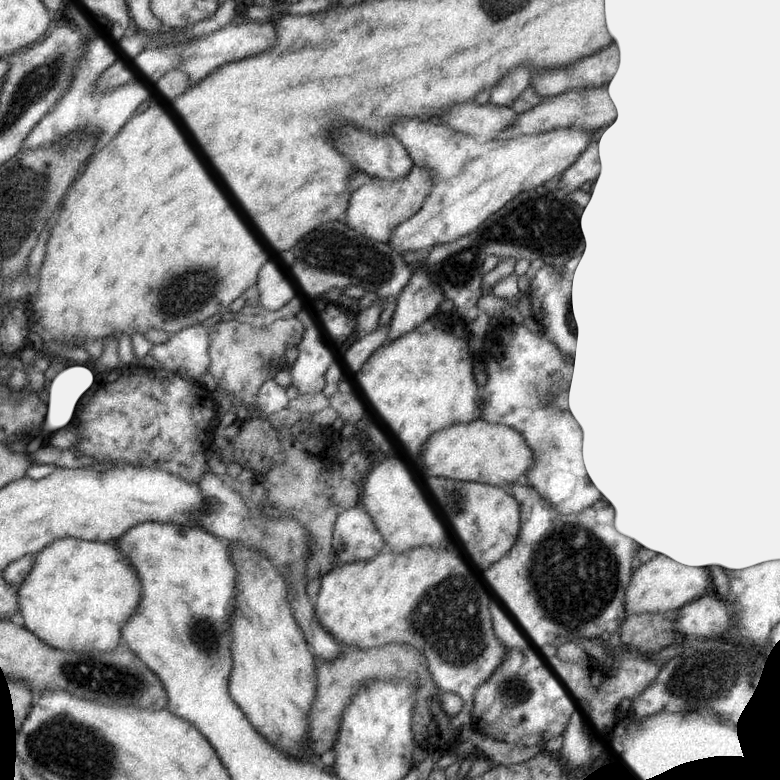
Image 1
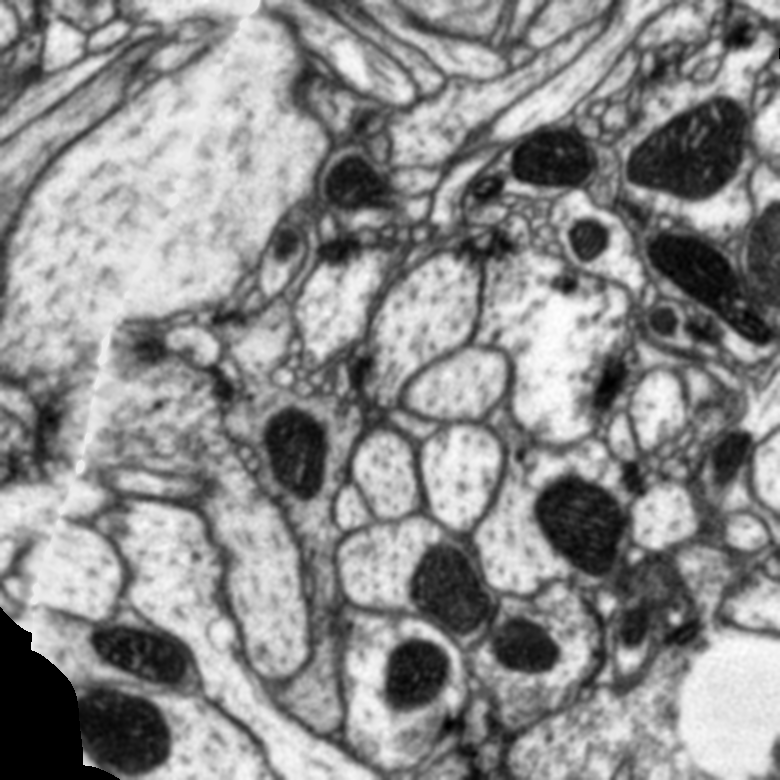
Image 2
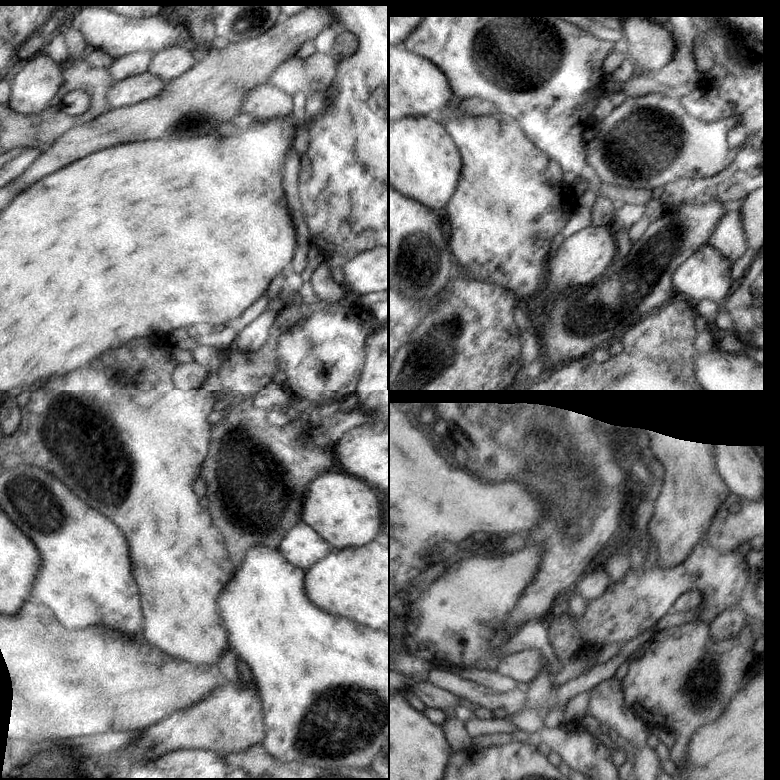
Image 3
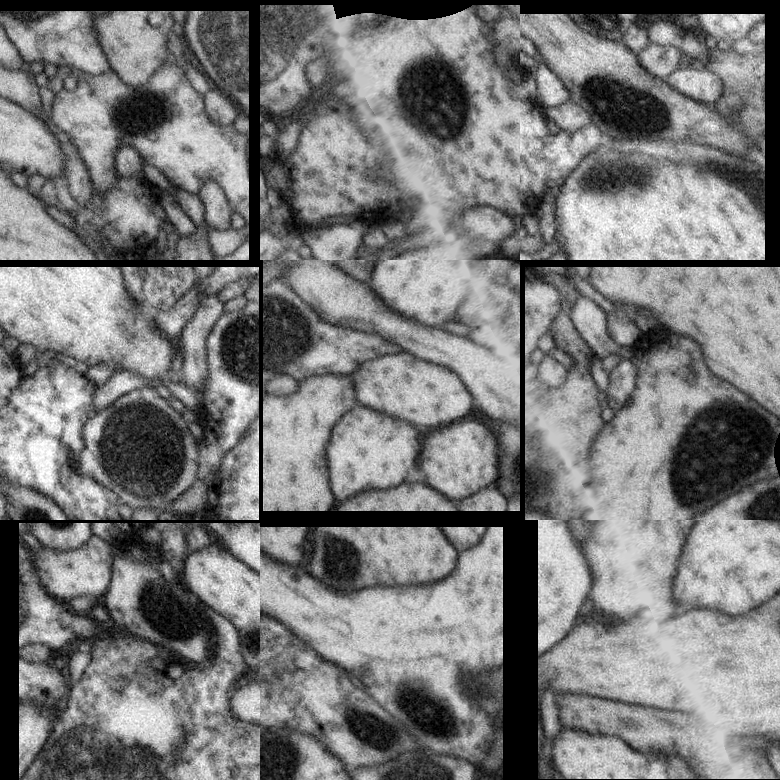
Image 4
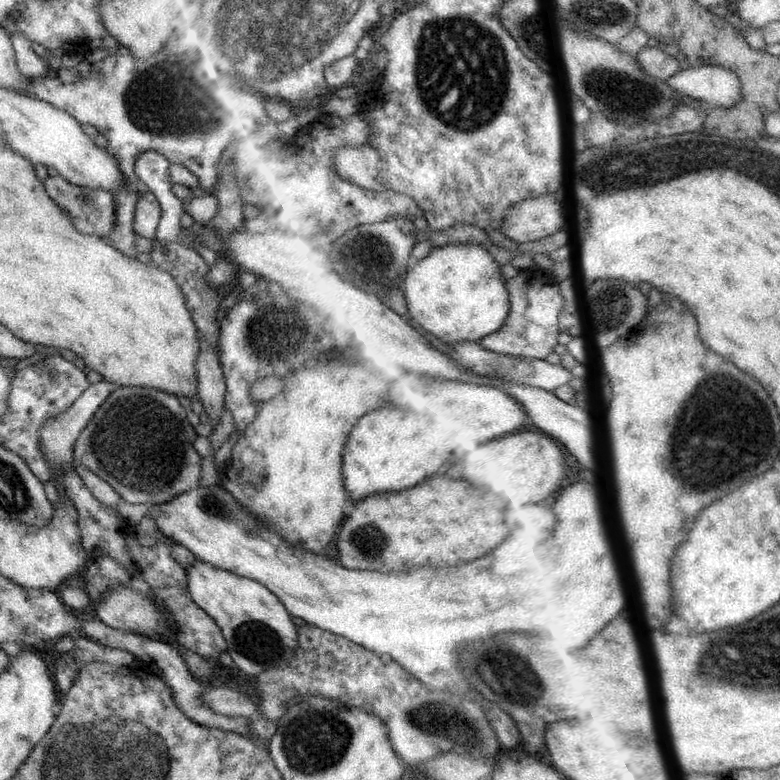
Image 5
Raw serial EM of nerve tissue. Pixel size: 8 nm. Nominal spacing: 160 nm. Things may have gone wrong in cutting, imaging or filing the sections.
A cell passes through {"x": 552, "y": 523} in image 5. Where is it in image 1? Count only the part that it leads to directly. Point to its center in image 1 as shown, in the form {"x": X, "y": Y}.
{"x": 355, "y": 539}

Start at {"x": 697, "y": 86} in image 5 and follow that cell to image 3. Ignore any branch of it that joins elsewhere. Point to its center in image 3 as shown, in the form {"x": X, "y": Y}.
{"x": 125, "y": 92}

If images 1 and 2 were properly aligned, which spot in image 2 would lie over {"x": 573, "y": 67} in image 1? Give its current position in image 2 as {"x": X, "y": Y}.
{"x": 575, "y": 10}

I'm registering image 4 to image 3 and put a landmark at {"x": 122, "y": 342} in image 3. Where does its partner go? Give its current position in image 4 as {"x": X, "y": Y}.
{"x": 695, "y": 356}

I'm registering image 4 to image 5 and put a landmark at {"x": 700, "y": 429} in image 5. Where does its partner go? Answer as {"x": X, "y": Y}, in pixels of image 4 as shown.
{"x": 709, "y": 435}

